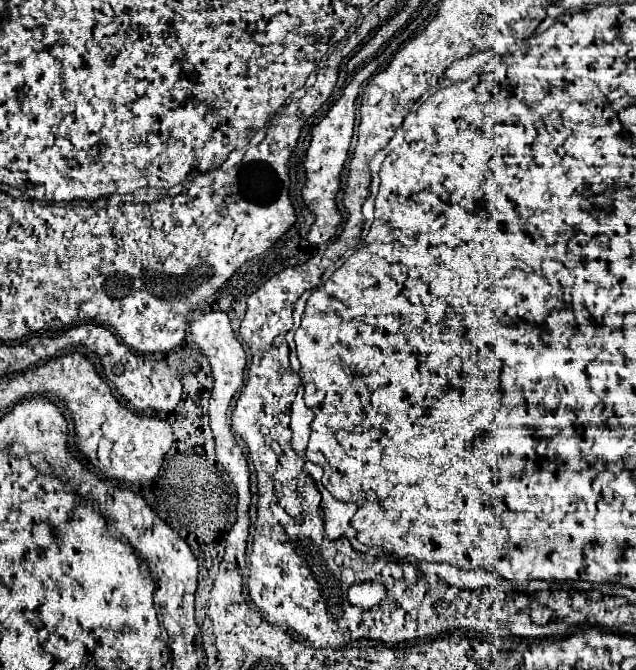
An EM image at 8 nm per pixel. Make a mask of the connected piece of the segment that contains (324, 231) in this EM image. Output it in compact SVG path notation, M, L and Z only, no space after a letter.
M390 44L382 54L378 54L376 58L372 58L372 62L368 62L354 78L352 82L346 86L342 98L330 108L330 112L326 114L326 118L314 126L314 132L312 132L312 142L310 142L310 148L308 148L308 154L306 154L306 160L304 160L304 168L306 168L306 184L304 184L304 190L302 190L302 196L304 196L304 202L310 206L310 210L314 212L316 216L316 222L312 224L310 228L310 234L308 234L308 240L312 244L326 244L330 242L334 236L336 236L336 230L342 222L342 214L338 210L338 204L336 204L336 196L338 196L338 190L340 190L340 174L344 170L344 164L346 164L346 158L348 158L348 148L350 148L350 140L352 140L352 132L354 132L354 122L356 122L356 114L354 114L354 104L356 104L356 98L358 98L358 88L360 84L372 76L378 66L388 58L388 54L394 54L394 46Z

